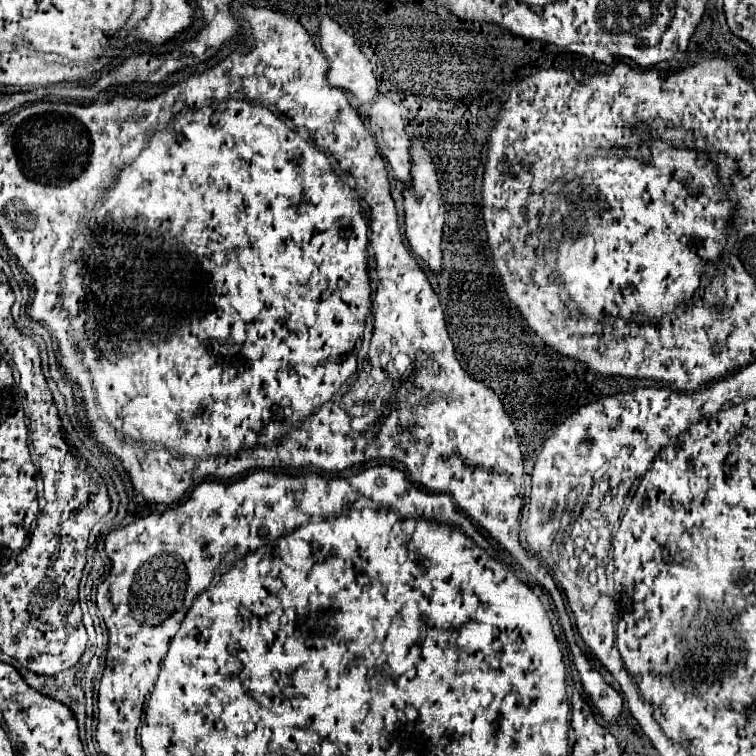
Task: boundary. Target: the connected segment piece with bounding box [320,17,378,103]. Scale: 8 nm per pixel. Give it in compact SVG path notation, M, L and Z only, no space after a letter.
M330 17L322 19L322 25L320 25L320 45L322 45L324 55L326 55L328 61L330 61L328 83L330 83L332 87L350 91L360 103L372 103L374 97L376 97L376 93L378 93L378 85L376 85L374 75L372 75L370 61L368 61L368 59L362 55L362 51L356 47L354 39L352 39L338 23L334 23Z

